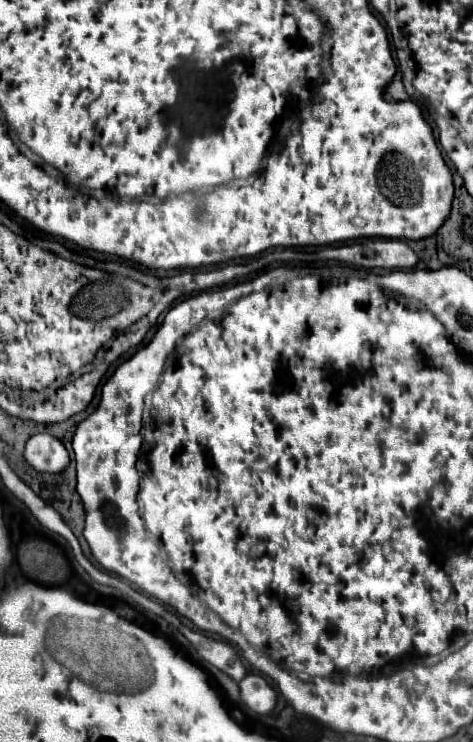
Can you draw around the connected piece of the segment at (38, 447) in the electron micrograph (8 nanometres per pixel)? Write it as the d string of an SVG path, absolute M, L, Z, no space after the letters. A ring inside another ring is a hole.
M47 433L27 441L25 459L41 473L61 473L69 465L69 453L63 443Z

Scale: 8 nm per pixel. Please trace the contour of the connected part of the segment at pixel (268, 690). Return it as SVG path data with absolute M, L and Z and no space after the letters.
M247 675L239 683L239 687L241 687L241 699L257 715L269 715L275 709L277 691L261 675Z

